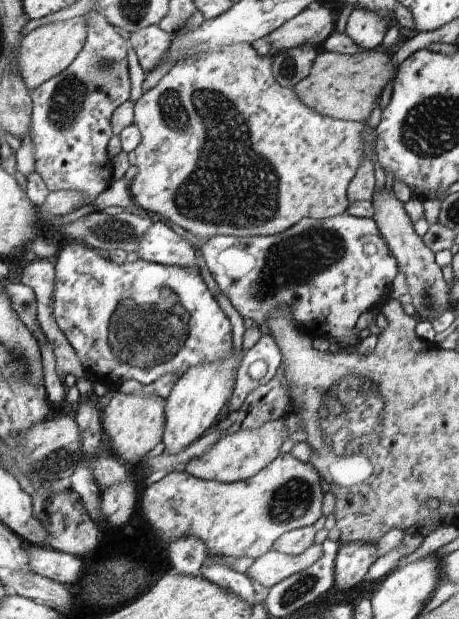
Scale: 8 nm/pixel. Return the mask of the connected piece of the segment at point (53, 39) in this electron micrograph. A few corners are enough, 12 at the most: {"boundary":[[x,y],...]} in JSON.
{"boundary":[[86,18],[38,26],[21,40],[17,73],[30,92],[84,50]]}

